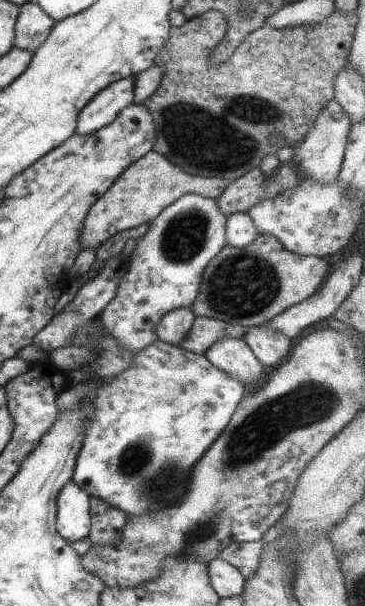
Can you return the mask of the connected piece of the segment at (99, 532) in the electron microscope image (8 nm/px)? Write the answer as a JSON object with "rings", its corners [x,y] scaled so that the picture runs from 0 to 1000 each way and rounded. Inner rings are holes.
{"rings":[[[244,822],[247,873],[241,889],[252,903],[312,901],[329,893],[329,876],[348,847],[263,822]]]}

